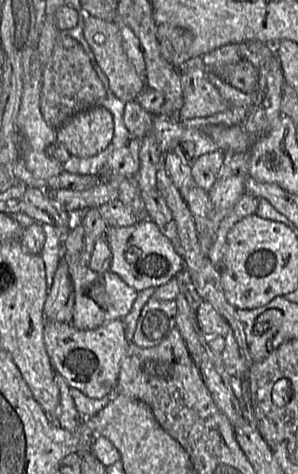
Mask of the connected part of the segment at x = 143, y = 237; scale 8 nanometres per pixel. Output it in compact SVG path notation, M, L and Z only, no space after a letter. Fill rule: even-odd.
M151 220L138 221L125 227L108 227L106 240L112 255L109 271L137 292L164 285L184 268L183 259L172 242Z

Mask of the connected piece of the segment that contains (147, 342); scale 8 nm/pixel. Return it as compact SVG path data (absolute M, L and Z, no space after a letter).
M152 296L141 310L131 343L141 348L159 345L175 328L176 315L176 300L157 300Z

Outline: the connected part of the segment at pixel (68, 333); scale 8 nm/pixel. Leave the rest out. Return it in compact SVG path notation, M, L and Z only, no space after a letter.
M116 319L92 330L78 330L71 323L46 322L44 344L56 374L60 375L70 388L76 388L86 396L95 399L113 395L121 363L129 345L122 320Z

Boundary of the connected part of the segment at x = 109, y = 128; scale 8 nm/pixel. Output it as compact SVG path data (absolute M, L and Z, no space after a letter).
M91 107L72 115L56 128L56 142L64 145L71 156L91 157L111 143L114 127L109 110Z

